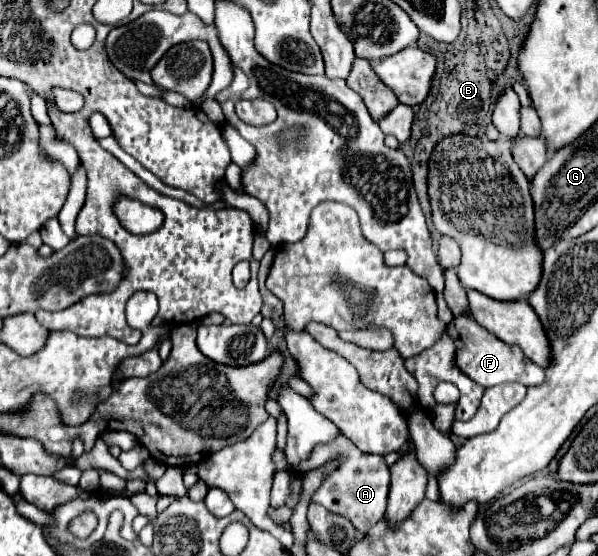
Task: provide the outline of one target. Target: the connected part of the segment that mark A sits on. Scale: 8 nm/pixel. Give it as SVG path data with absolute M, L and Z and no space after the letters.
M337 434L337 438L329 440L327 444L319 444L313 448L311 456L307 460L303 460L295 470L291 468L291 496L287 500L287 508L289 510L295 510L299 498L301 498L301 490L303 490L303 478L305 474L329 464L337 460L337 468L333 472L329 472L319 490L311 496L311 502L317 502L321 506L325 506L329 512L335 512L335 514L341 514L345 518L349 518L355 526L357 532L365 534L371 526L375 526L383 512L385 512L385 506L387 506L387 490L389 490L389 466L385 464L383 456L379 454L363 454L349 438L345 438L343 434Z

